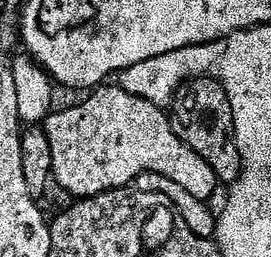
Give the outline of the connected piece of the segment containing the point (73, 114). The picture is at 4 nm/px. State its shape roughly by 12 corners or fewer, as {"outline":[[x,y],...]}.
{"outline":[[118,84],[48,113],[72,199],[160,173],[197,200],[213,168]]}

